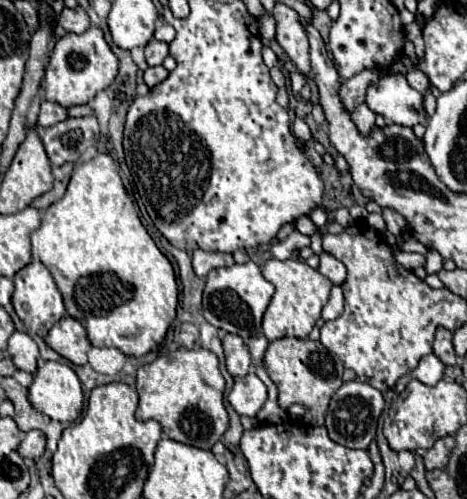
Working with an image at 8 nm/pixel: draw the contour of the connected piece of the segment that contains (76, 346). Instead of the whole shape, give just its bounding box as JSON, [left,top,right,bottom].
[45,316,91,364]

